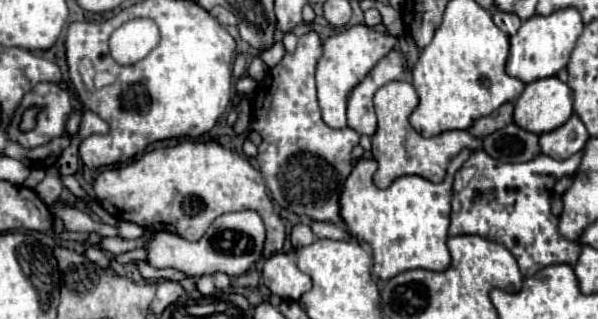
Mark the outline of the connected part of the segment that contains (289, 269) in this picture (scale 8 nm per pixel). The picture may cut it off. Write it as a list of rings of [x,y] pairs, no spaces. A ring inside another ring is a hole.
[[[274,253],[262,267],[264,285],[282,299],[298,301],[310,287],[312,281],[306,273],[296,267],[296,261],[286,253]]]

